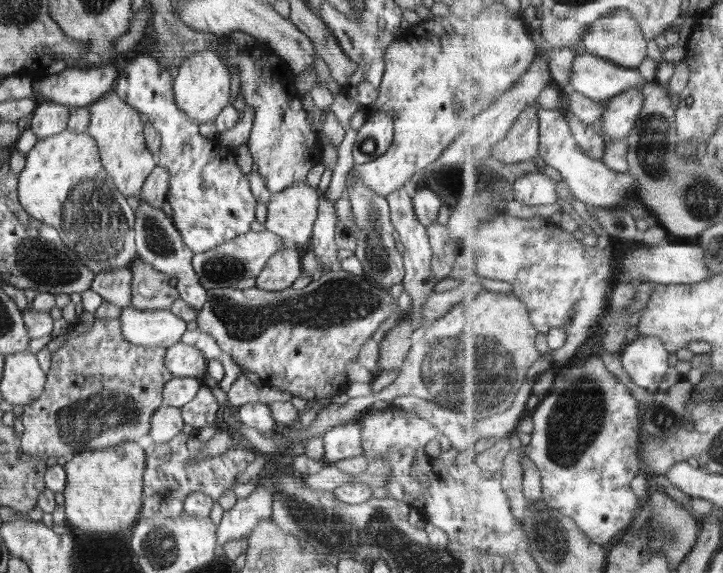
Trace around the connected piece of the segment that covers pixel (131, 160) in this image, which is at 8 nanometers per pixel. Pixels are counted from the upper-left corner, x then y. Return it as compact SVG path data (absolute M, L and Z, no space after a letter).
M113 91L102 95L88 106L90 125L86 130L95 139L100 162L110 180L124 196L139 195L146 178L157 165L156 156L148 149L139 112Z

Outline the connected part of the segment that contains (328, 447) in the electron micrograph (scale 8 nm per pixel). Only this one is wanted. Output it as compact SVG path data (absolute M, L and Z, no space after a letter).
M357 421L332 427L322 434L322 439L325 464L336 464L336 461L362 454L360 424Z

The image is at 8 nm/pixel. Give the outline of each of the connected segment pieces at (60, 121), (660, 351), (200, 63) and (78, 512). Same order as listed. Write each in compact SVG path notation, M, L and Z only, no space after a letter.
M56 101L40 102L33 112L28 127L36 133L38 141L59 134L68 127L71 109Z
M640 335L634 342L627 344L622 362L633 381L656 393L672 368L672 353L660 337Z
M214 51L194 53L175 70L174 83L172 83L174 102L193 122L198 124L214 122L218 113L229 103L230 78L228 68Z
M137 441L76 453L63 468L67 474L63 493L69 527L88 532L116 533L141 519L146 453Z

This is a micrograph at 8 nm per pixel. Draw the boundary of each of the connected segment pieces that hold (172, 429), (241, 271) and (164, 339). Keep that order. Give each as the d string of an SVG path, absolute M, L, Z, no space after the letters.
M162 404L156 408L150 418L148 435L152 437L154 443L162 443L173 439L182 428L184 428L184 419L181 408Z
M268 229L259 232L249 230L246 234L226 241L226 243L214 247L214 249L194 255L193 266L200 284L204 285L206 290L228 288L235 286L237 282L244 280L244 278L257 278L264 269L266 262L268 262L268 258L274 252L282 250L285 245L290 244Z
M132 306L124 307L118 319L122 323L122 337L132 344L134 350L154 346L167 349L181 340L187 324L182 318L174 315L170 309L139 311Z

